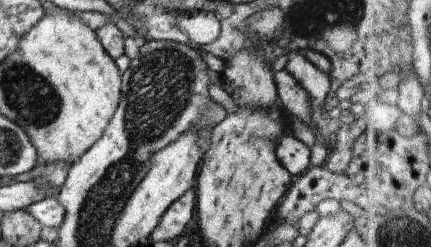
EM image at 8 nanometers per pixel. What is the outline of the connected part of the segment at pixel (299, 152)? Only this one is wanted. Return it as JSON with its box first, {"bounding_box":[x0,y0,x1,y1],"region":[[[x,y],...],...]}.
{"bounding_box":[275,131,311,178],"region":[[[289,131],[278,137],[275,153],[293,178],[303,175],[311,167],[311,150]]]}

